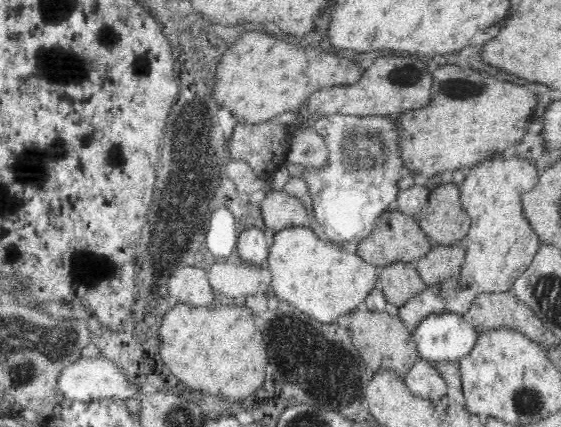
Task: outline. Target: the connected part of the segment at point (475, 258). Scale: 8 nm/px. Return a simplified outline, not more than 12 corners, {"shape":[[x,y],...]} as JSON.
{"shape":[[497,151],[459,185],[466,263],[397,307],[409,331],[511,290],[541,243],[522,194],[542,165]]}

